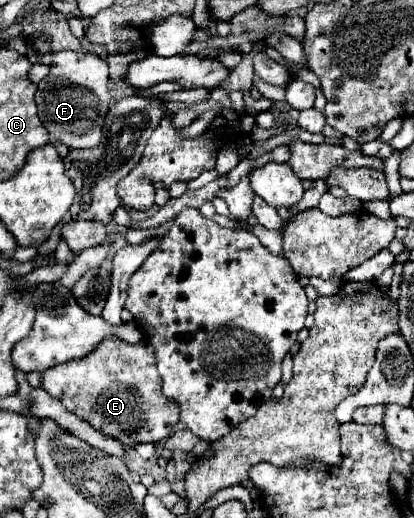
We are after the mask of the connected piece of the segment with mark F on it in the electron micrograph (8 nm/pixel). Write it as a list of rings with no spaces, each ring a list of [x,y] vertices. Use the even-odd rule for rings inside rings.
[[[56,52],[50,72],[36,90],[38,116],[44,128],[66,148],[94,148],[102,138],[102,124],[108,112],[108,64],[94,52]]]

